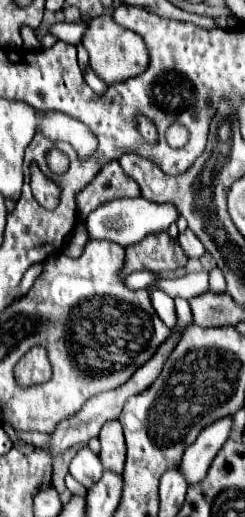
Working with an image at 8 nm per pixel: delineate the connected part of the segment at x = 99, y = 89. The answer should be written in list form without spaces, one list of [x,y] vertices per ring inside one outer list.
[[[88,69],[88,73],[86,73],[86,77],[84,77],[84,79],[86,79],[86,83],[88,83],[88,85],[98,93],[98,95],[100,95],[100,93],[104,93],[104,91],[108,89],[108,85],[106,85],[102,79],[98,79],[98,77],[94,75],[94,71],[92,71],[92,69]]]

